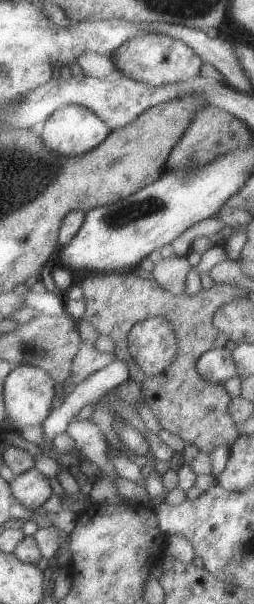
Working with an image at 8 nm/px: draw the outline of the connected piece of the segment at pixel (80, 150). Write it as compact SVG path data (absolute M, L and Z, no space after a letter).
M81 105L55 109L43 124L42 145L61 156L77 156L91 151L110 133L105 121Z

